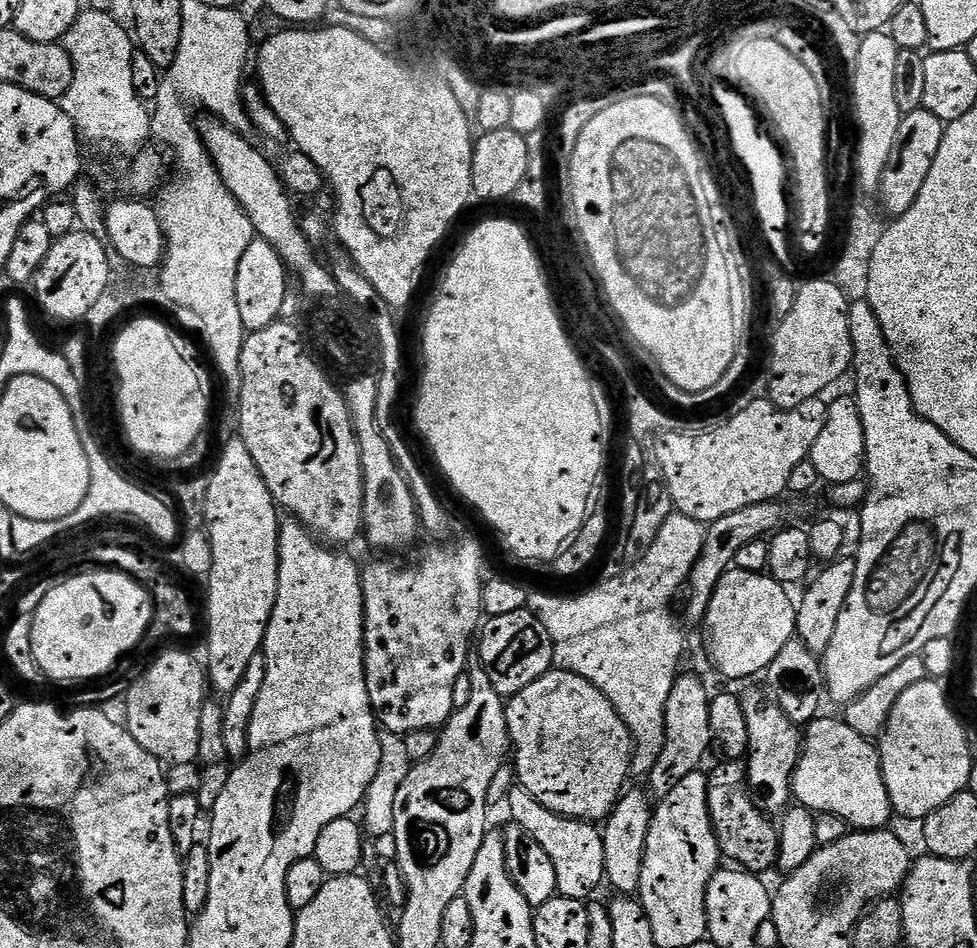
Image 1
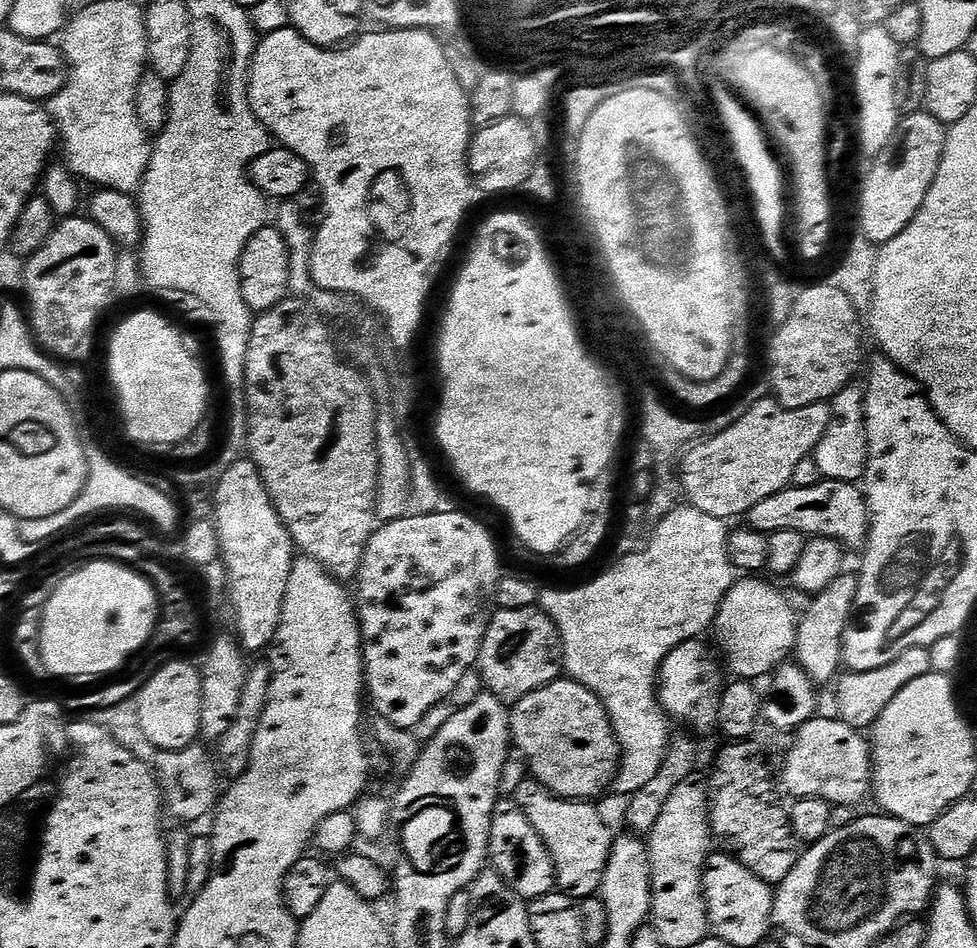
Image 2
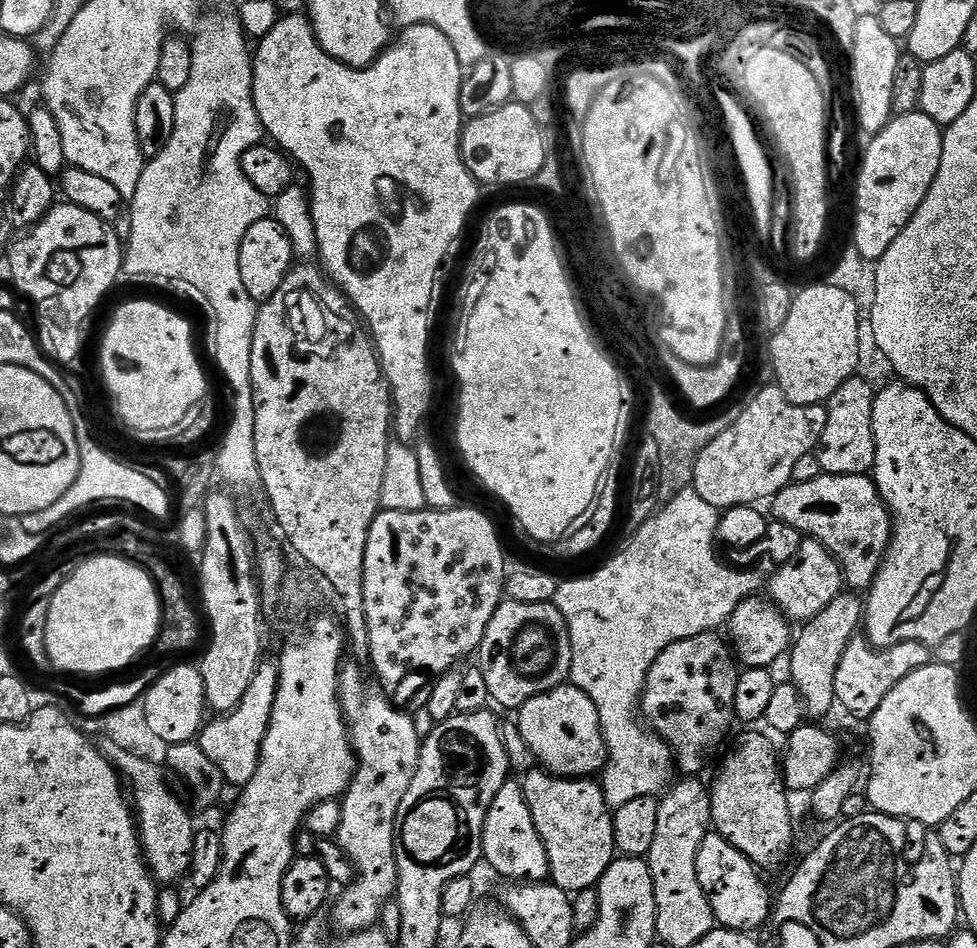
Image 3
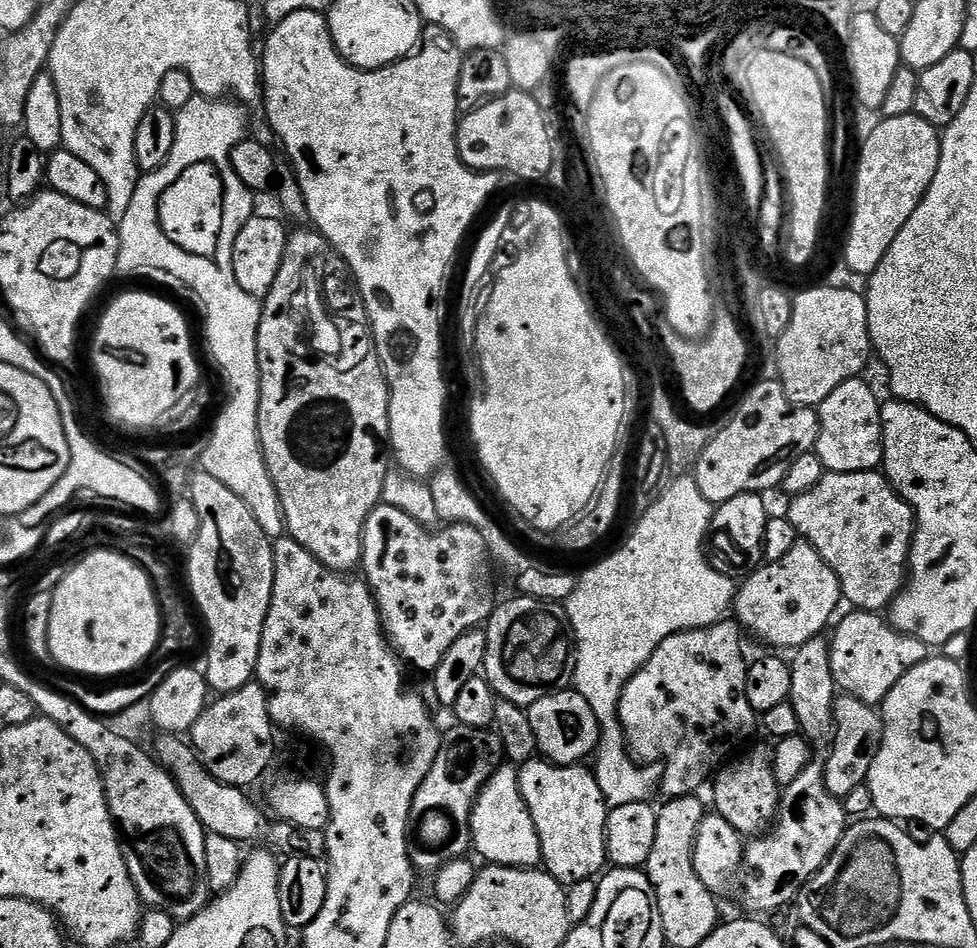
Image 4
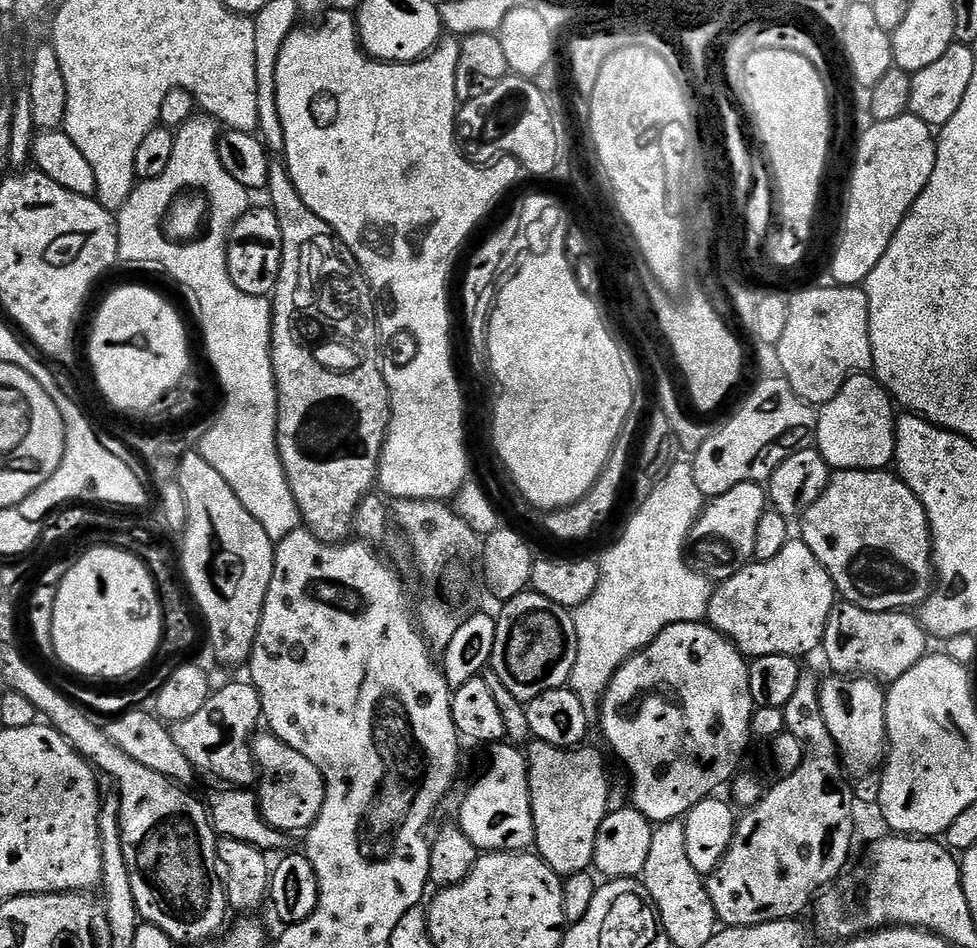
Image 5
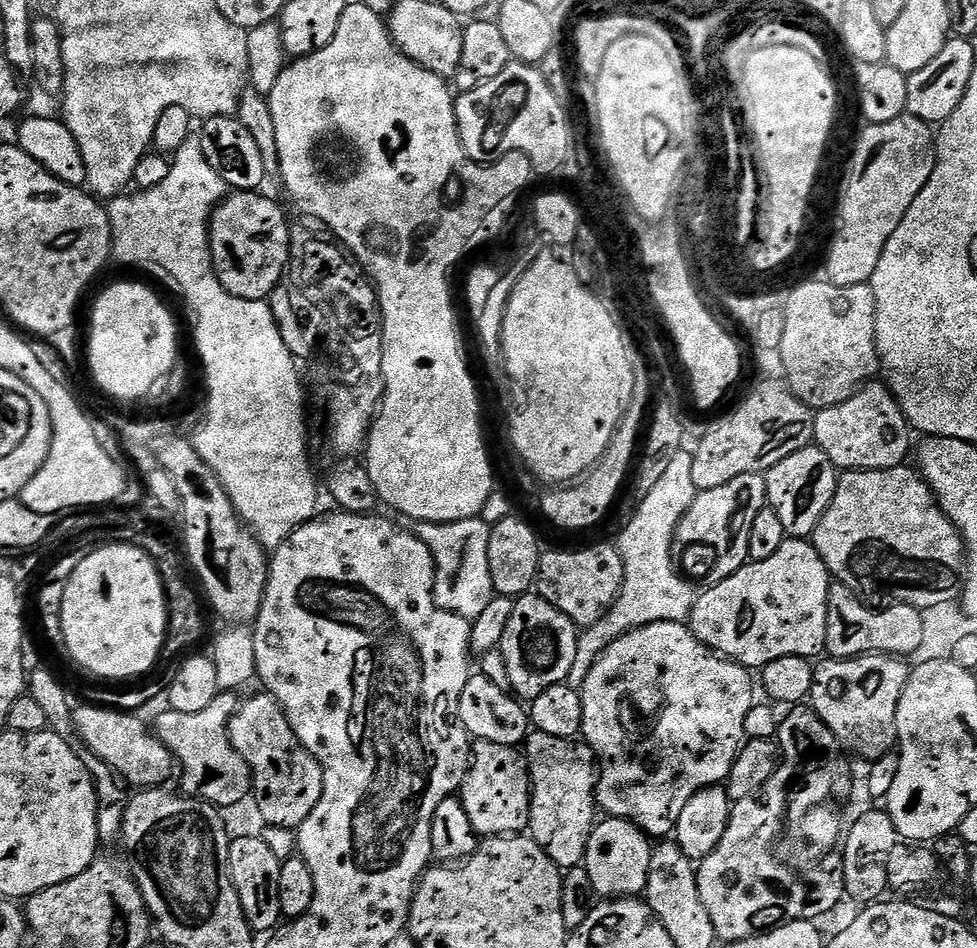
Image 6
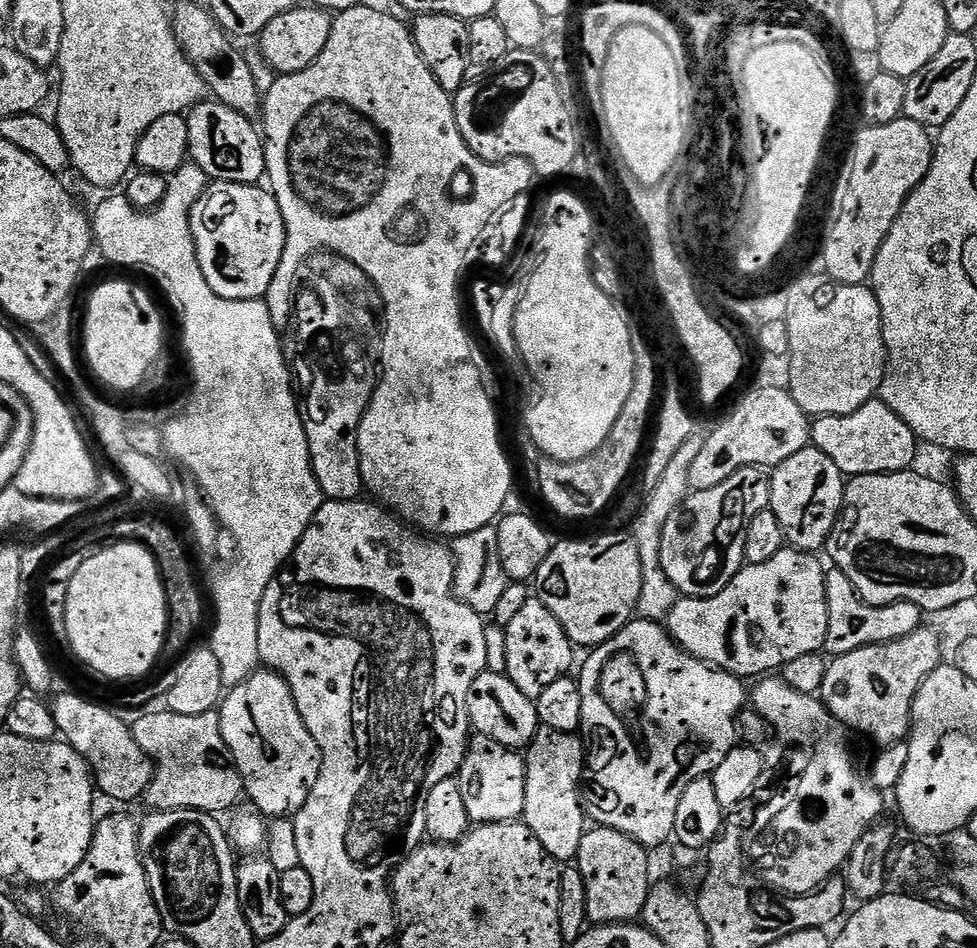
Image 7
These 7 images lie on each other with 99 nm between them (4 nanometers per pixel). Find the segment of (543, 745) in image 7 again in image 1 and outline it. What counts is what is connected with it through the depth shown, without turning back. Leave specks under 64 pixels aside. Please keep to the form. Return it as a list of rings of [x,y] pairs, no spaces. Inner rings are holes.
[[[513,786],[507,796],[506,809],[512,815],[511,823],[526,830],[550,858],[556,875],[557,893],[566,898],[587,901],[588,896],[596,892],[596,887],[605,883],[604,874],[604,838],[601,829],[595,823],[575,820],[569,816],[560,816],[546,810],[532,795],[519,786]]]

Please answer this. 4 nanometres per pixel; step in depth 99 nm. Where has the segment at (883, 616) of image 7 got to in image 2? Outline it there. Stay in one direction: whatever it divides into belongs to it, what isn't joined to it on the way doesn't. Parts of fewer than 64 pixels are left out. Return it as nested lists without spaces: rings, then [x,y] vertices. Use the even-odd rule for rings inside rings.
[[[911,648],[901,654],[898,660],[890,662],[886,666],[878,666],[878,670],[845,671],[834,684],[834,689],[836,688],[835,715],[852,728],[871,729],[872,725],[878,722],[882,710],[886,710],[886,706],[890,706],[890,702],[894,698],[894,694],[898,694],[898,690],[902,690],[907,684],[914,682],[914,678],[932,671],[928,651],[927,648]]]

